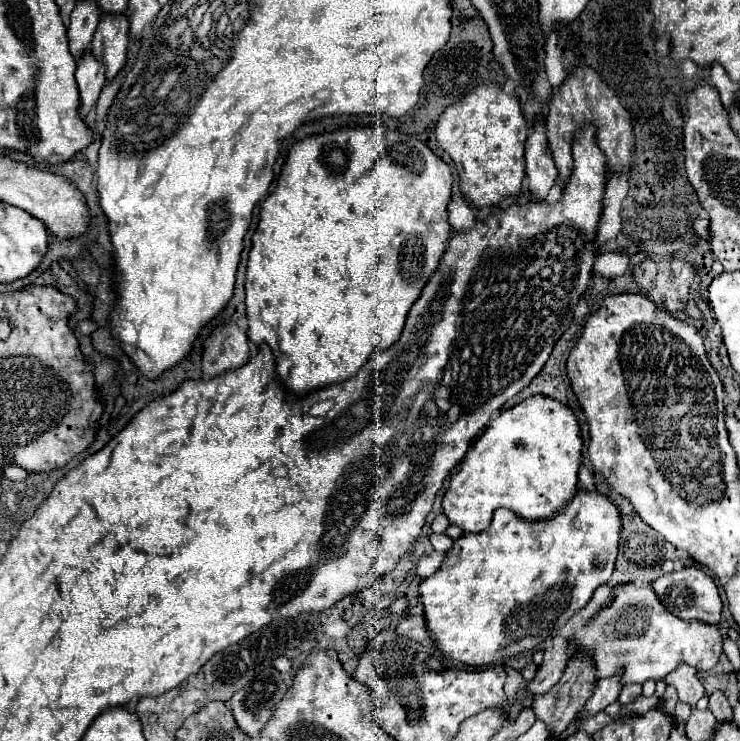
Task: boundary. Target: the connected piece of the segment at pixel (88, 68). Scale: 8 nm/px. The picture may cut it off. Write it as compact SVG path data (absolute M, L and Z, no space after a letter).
M87 52L87 60L77 60L75 78L79 84L79 96L81 96L79 116L85 118L89 110L95 106L95 102L99 100L101 88L105 86L103 66L91 56L91 52Z

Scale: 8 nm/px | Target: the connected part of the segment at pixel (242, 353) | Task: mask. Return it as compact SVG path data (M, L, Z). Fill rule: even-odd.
M237 324L215 328L205 340L203 378L213 378L241 368L249 360L249 340Z

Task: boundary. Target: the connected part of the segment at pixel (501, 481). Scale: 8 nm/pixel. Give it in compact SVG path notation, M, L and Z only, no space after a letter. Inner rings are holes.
M535 394L491 416L481 436L467 450L461 470L451 476L451 484L443 496L443 512L449 518L449 522L459 526L463 532L485 530L491 524L493 512L497 508L507 508L529 522L549 520L557 512L561 512L577 494L577 474L583 458L581 452L583 438L575 412L559 400Z

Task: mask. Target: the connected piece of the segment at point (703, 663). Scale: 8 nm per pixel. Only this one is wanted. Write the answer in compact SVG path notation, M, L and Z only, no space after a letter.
M631 584L623 586L617 590L615 600L603 608L601 612L597 612L593 618L587 620L587 624L583 626L583 630L573 634L573 640L577 644L577 648L587 650L595 664L597 664L597 678L607 678L613 672L617 672L619 668L623 668L623 684L629 682L645 682L645 680L663 680L669 672L677 670L681 664L691 664L697 670L711 670L719 656L721 656L721 646L723 646L723 638L717 630L717 626L711 624L703 624L699 620L681 620L673 614L669 614L663 604L659 604L655 592L651 592L651 588L633 588Z

